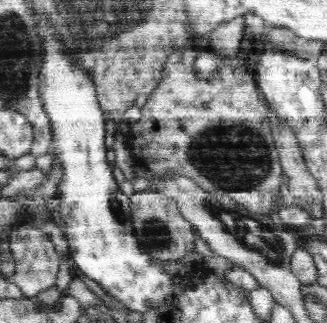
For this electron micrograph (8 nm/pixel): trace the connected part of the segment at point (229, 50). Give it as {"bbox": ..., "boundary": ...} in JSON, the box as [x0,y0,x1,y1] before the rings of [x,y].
{"bbox":[207,16,246,57],"boundary":[[[244,16],[220,23],[207,35],[210,41],[210,50],[220,57],[235,56],[241,47],[245,27],[246,18]]]}

